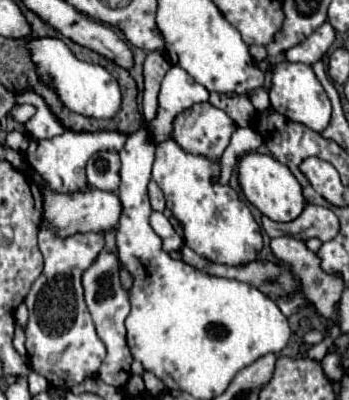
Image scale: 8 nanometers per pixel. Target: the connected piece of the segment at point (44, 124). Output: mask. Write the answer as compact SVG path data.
M26 89L22 93L16 95L16 105L22 103L30 103L36 107L36 115L24 123L24 129L30 137L34 139L48 139L48 137L56 137L62 135L66 129L60 125L58 117L50 111L48 103L34 91L34 89Z

